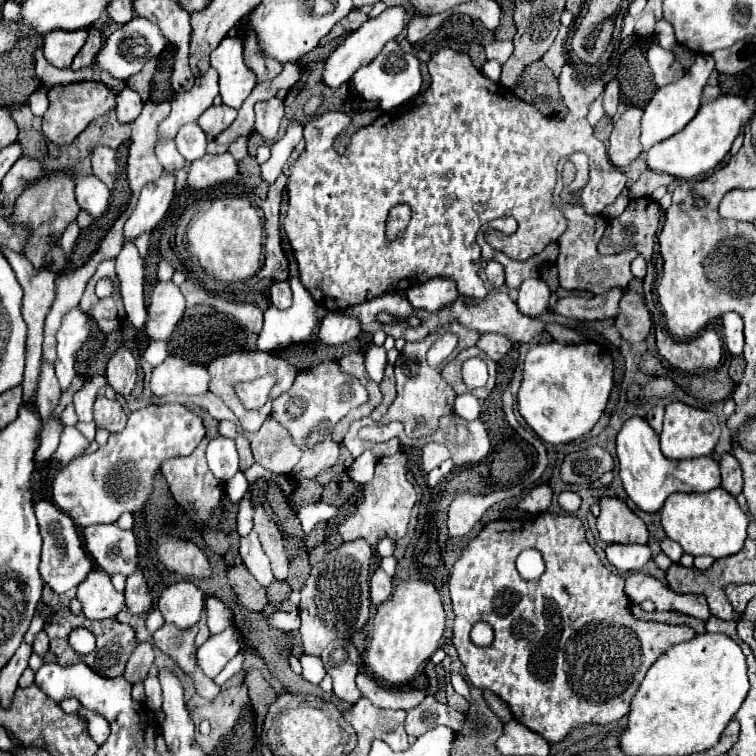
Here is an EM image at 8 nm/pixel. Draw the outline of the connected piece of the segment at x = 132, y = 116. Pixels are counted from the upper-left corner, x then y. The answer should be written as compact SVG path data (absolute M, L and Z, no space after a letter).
M124 87L122 93L116 97L116 115L120 123L136 121L136 117L142 113L142 107L144 107L144 101L130 87Z

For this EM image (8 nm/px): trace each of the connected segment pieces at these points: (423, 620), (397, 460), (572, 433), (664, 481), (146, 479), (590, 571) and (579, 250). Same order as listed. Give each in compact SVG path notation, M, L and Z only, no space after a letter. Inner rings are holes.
M404 581L396 585L394 595L378 607L374 615L372 639L368 643L368 665L374 675L390 683L402 683L414 677L420 663L432 657L436 643L446 627L444 603L434 585L424 581Z
M398 451L396 455L378 461L374 479L364 485L364 499L356 505L354 515L346 517L346 521L338 527L344 541L364 539L372 549L376 549L378 541L384 537L396 541L406 535L410 511L416 503L416 491L406 479L406 463L408 463L408 455L404 451Z
M540 343L526 355L522 385L518 391L518 411L546 443L570 443L586 435L604 413L608 395L614 387L612 371L614 361L610 353L596 343Z
M630 417L622 425L616 437L616 457L620 467L618 475L622 479L622 487L626 495L642 511L648 511L648 513L660 511L666 497L676 491L704 493L720 487L720 465L712 457L700 457L690 461L674 461L664 457L664 453L660 451L658 435L644 417Z
M178 403L150 405L130 413L124 431L112 433L108 443L90 455L70 461L52 483L52 501L78 527L114 523L124 511L140 511L152 491L152 477L160 463L170 457L190 455L204 437L202 419Z
M540 513L538 519L528 519L528 521L520 521L520 519L498 519L498 521L490 521L464 549L462 557L456 561L454 565L454 571L450 575L450 595L452 595L452 613L454 613L453 622L453 639L452 644L456 647L458 653L458 659L460 663L464 665L464 671L466 671L466 677L472 681L474 687L478 689L490 689L494 691L496 695L500 695L516 721L524 721L524 725L528 729L532 729L534 733L540 733L548 743L558 743L562 741L574 727L582 727L582 725L588 725L588 723L594 723L594 725L606 725L606 723L612 723L612 721L618 721L622 719L628 711L630 711L630 701L634 697L634 693L638 691L646 671L650 669L650 665L660 657L664 655L668 649L672 649L674 645L678 643L684 643L684 641L690 641L696 633L692 631L692 627L688 625L666 625L666 623L646 623L646 621L638 621L632 613L630 613L630 603L628 603L628 597L624 593L624 577L618 575L616 571L610 571L602 565L602 561L598 559L598 555L594 553L594 549L590 547L590 543L586 541L586 531L584 531L584 525L578 517L572 517L572 515L556 515L556 513ZM524 549L538 549L546 561L546 571L540 579L536 581L526 581L520 577L520 573L516 571L516 557L524 551ZM478 621L484 621L484 623L490 623L490 627L494 629L494 639L492 639L492 645L490 647L477 647L470 641L470 631L474 627L474 623Z
M574 153L570 157L564 157L558 163L557 175L558 180L552 193L552 203L554 207L562 209L564 219L568 219L568 231L564 231L564 235L560 235L560 255L558 255L558 283L560 287L568 289L568 291L590 291L590 293L604 293L612 287L628 287L628 283L634 279L632 271L630 271L630 263L632 259L638 255L636 251L626 251L620 255L601 256L596 251L596 245L600 241L607 227L607 221L602 215L586 215L583 208L579 204L562 205L560 201L560 194L564 190L563 171L564 165L574 165L574 180L568 186L570 194L580 192L589 181L588 157L584 153Z

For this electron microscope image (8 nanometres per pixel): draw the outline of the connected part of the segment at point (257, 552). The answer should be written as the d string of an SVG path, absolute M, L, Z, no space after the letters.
M250 531L246 537L240 539L240 557L246 569L252 573L252 577L256 577L256 581L260 581L262 587L268 587L274 581L268 557L262 551L258 535L254 531Z

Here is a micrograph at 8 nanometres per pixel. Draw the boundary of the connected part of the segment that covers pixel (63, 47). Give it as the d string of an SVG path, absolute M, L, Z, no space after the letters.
M56 29L44 35L44 55L54 67L68 69L72 65L72 59L80 51L80 47L86 43L86 37L88 37L86 29L80 31Z

